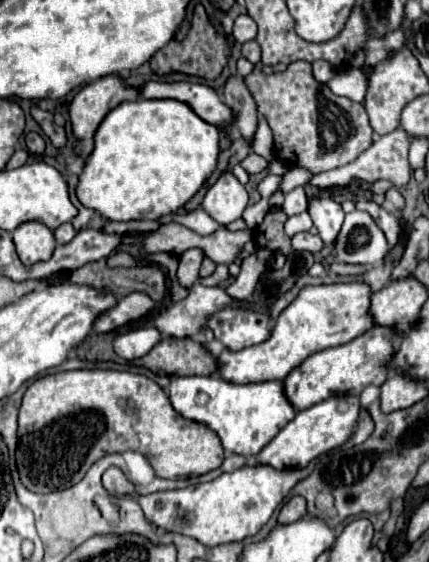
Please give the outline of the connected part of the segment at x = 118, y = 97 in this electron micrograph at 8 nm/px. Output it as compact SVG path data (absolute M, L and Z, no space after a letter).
M116 74L104 76L86 84L70 104L70 122L74 136L78 138L80 154L86 158L92 150L94 130L100 126L104 116L124 100L136 100L138 90L126 88Z

